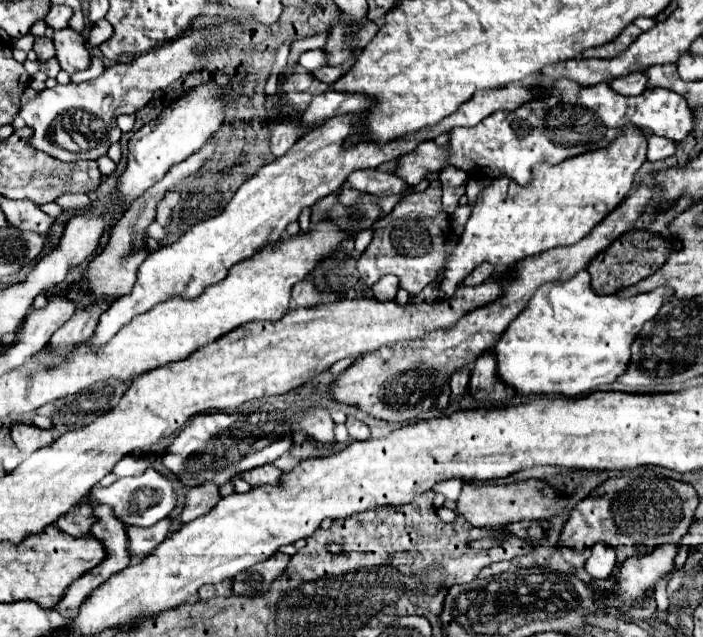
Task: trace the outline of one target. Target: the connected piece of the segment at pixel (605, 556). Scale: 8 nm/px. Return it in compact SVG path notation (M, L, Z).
M599 542L597 546L591 548L591 556L585 562L585 570L593 580L605 580L613 572L615 566L615 550L611 546L605 546Z

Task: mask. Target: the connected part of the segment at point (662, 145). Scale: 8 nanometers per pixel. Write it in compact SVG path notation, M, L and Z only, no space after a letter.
M642 129L641 132L645 134L647 138L647 160L655 162L655 160L663 160L663 158L669 158L675 154L675 142L673 140L667 140L667 138L661 138L657 134L653 134L651 130Z

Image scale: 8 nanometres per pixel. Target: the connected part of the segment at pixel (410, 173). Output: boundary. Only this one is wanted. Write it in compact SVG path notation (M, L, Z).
M429 140L417 146L417 150L401 156L397 176L405 178L405 182L415 186L421 180L425 180L429 174L439 174L445 166L449 166L447 160L449 160L447 150Z

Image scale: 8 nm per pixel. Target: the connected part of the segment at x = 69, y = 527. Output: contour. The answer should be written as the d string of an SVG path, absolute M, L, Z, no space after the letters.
M81 506L81 508L71 510L69 514L63 514L55 524L63 532L71 534L73 538L83 538L83 536L89 534L89 530L95 522L97 522L97 518L93 516L93 512L87 506Z

